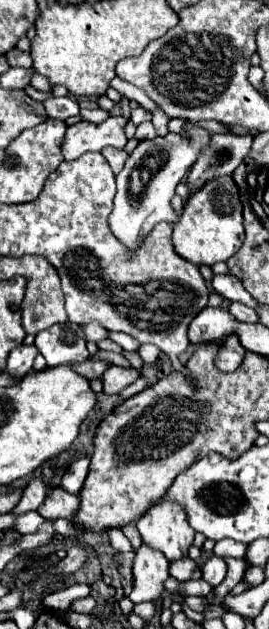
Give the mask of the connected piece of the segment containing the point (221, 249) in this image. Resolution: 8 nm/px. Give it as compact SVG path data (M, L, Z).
M219 177L217 181L209 181L197 195L185 201L183 213L173 227L173 249L177 255L185 257L185 261L193 265L213 265L219 261L227 261L237 249L243 245L243 207L237 195L237 185L233 185L233 177Z

